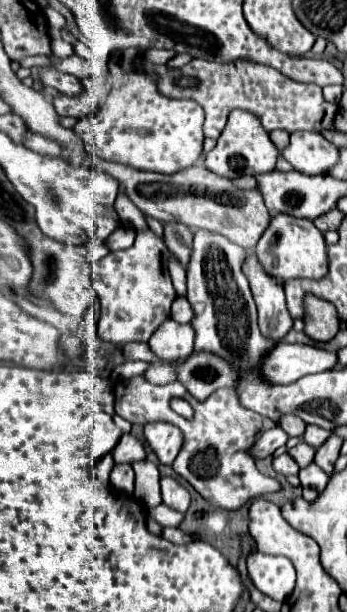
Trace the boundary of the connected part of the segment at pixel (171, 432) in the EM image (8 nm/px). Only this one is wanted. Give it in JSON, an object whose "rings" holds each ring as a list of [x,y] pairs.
{"rings":[[[163,422],[147,424],[145,442],[157,454],[161,464],[173,464],[173,460],[177,458],[181,446],[183,446],[183,434],[173,424],[163,424]]]}

